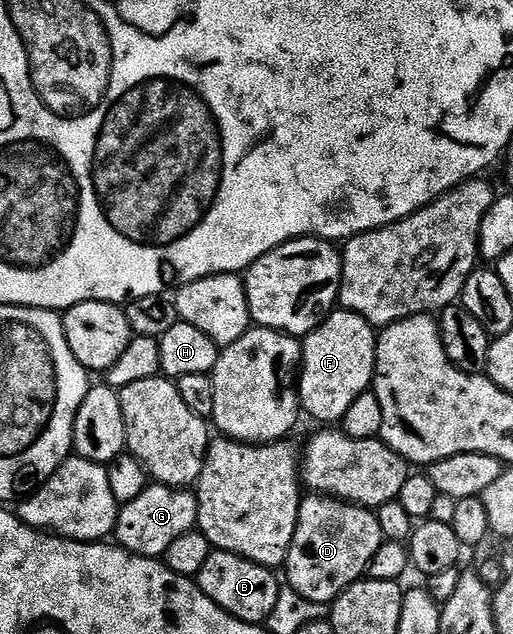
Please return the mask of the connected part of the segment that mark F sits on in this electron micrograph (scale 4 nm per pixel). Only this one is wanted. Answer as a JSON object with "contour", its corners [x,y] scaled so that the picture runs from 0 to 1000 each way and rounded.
{"contour":[[[671,484],[651,486],[634,505],[624,506],[610,521],[595,527],[587,547],[583,577],[583,639],[626,667],[657,667],[676,655],[676,642],[700,629],[700,623],[721,618],[731,585],[735,558],[735,525],[719,514],[721,502]]]}

